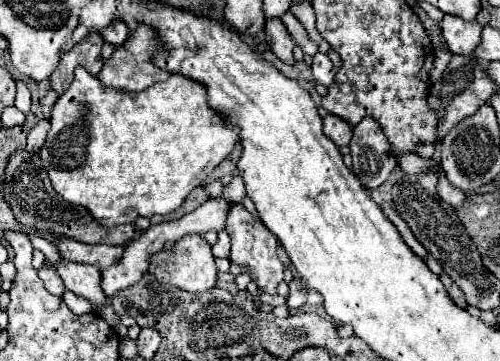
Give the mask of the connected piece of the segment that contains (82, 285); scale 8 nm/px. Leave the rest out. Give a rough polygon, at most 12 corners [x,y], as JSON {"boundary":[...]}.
{"boundary":[[64,261],[52,265],[64,287],[96,307],[108,299],[94,265]]}

